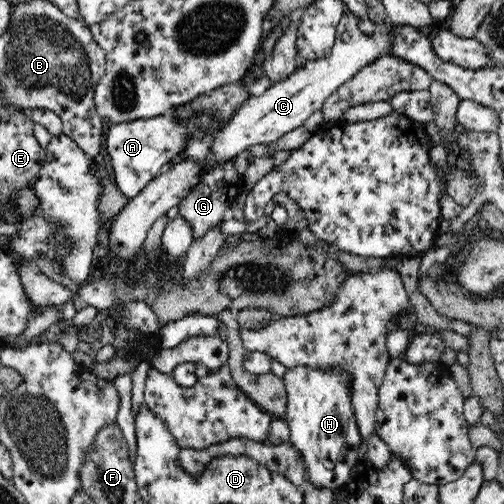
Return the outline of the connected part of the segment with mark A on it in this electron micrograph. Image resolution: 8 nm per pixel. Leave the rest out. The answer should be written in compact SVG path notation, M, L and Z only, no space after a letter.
M205 114L188 123L180 123L171 115L137 119L120 124L107 125L106 150L110 155L110 168L120 192L134 198L148 183L166 169L166 164L183 149L183 144L194 130L210 130L212 119Z

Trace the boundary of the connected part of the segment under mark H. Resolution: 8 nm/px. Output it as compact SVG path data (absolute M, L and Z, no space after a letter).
M305 366L288 368L282 379L286 387L288 404L284 420L289 426L289 443L300 453L304 461L304 481L314 489L335 490L342 488L349 482L351 472L355 468L358 458L357 452L361 443L361 436L357 429L353 408L350 404L349 386L347 378L337 370L310 370Z

